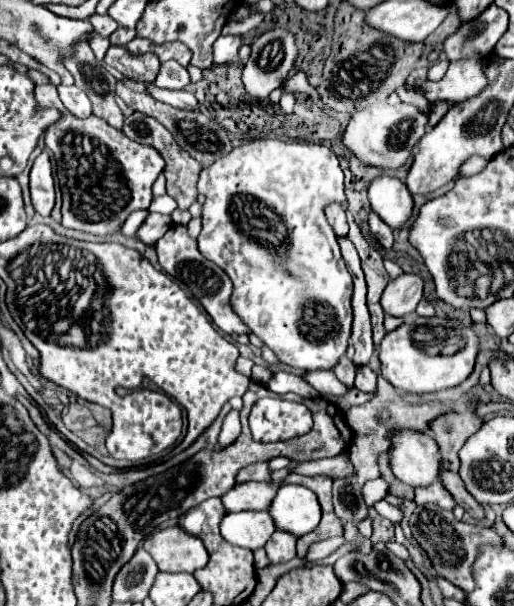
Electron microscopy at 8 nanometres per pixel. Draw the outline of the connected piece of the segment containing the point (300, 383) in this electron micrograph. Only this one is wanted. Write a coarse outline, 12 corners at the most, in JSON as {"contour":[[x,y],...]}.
{"contour":[[276,371],[268,389],[316,397],[318,391],[300,375]]}

